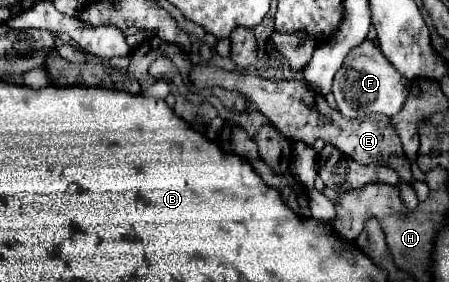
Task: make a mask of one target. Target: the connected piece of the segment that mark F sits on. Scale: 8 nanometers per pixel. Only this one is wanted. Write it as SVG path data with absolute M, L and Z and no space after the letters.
M365 40L347 54L343 66L335 74L333 94L337 108L345 118L367 118L371 114L395 116L403 108L405 96L409 96L409 84L411 82L405 80L405 76L401 76L389 60L385 60L379 46L373 40Z

